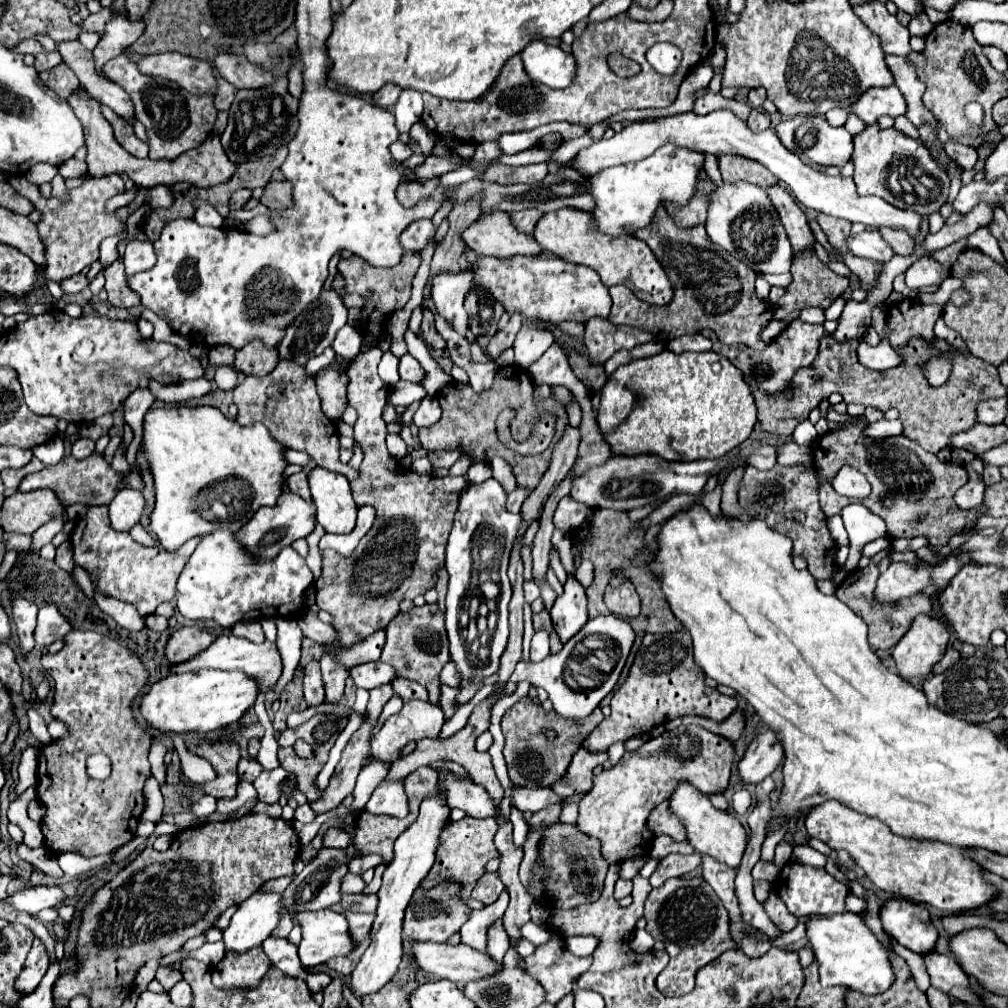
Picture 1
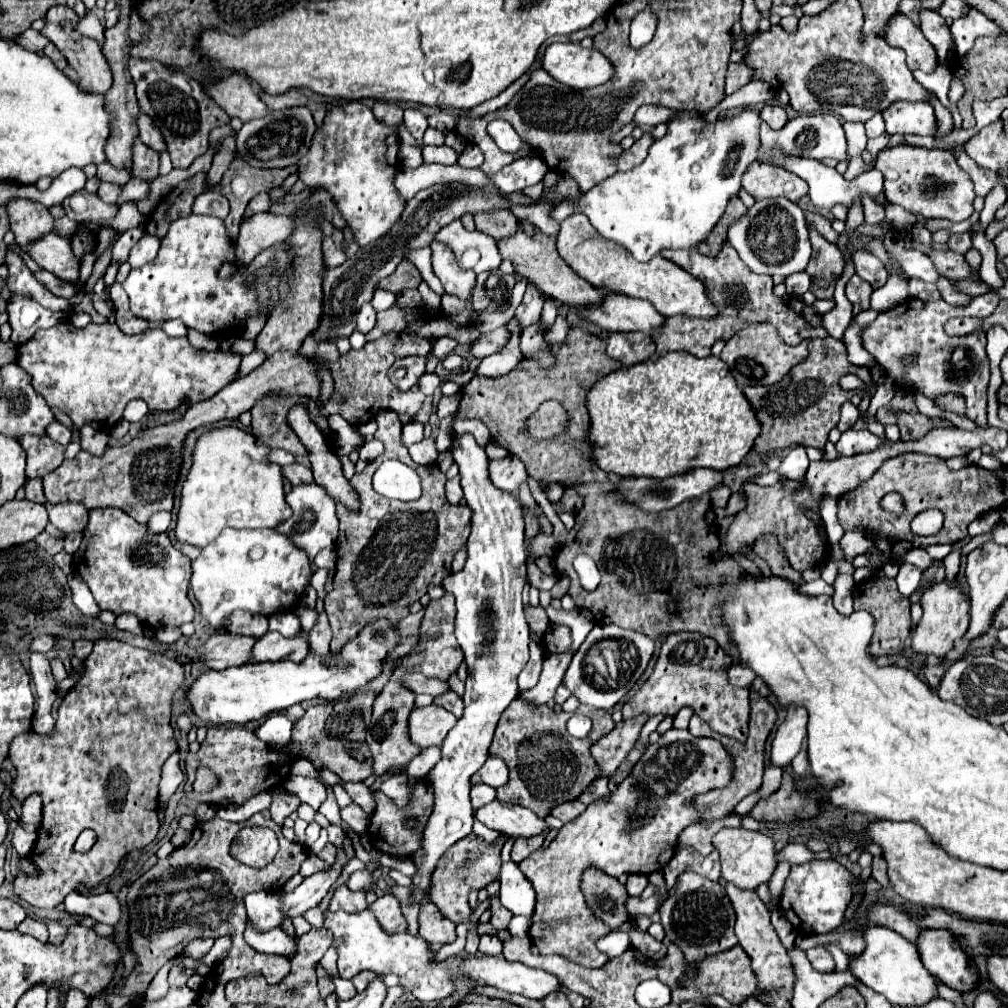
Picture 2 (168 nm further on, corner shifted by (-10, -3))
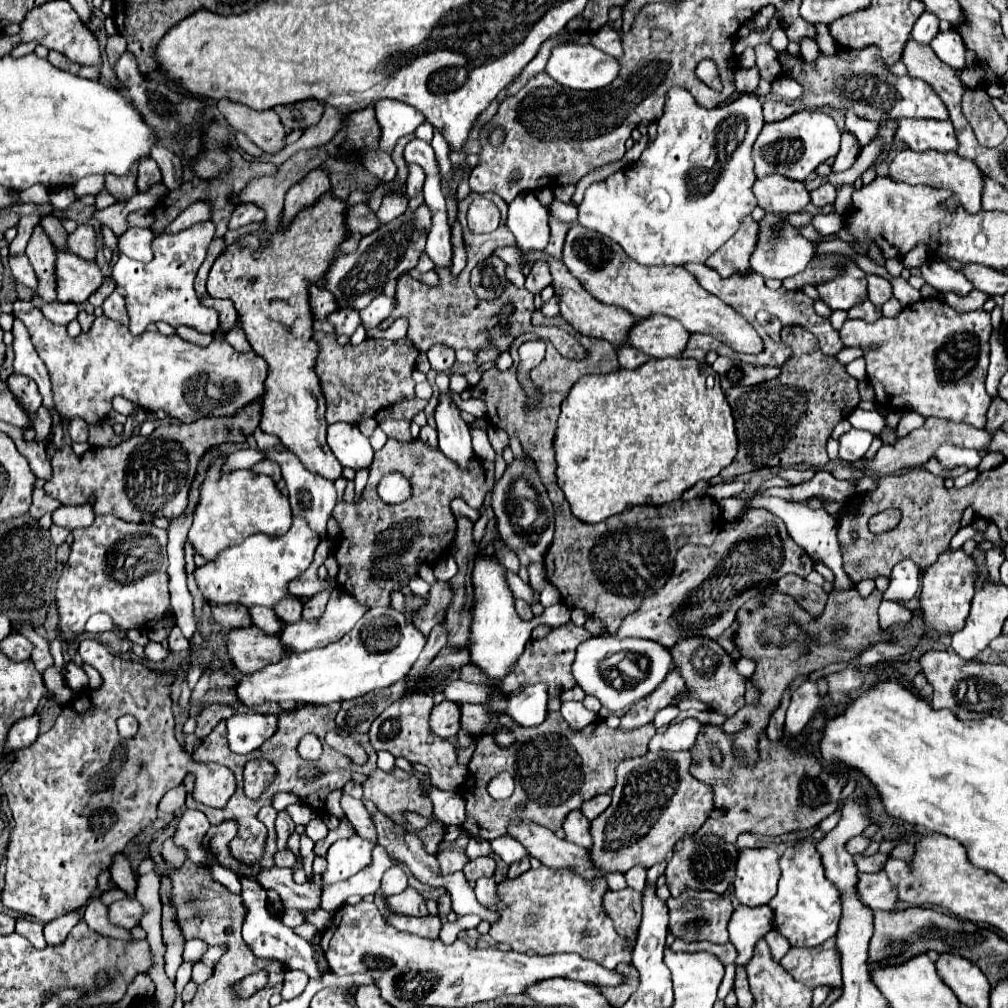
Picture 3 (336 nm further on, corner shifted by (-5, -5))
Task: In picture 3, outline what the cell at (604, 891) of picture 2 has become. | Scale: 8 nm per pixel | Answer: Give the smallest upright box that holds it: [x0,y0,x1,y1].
[605,890,641,938]

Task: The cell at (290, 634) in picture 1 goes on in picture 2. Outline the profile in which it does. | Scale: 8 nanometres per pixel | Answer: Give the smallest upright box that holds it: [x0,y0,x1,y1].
[268,612,302,638]

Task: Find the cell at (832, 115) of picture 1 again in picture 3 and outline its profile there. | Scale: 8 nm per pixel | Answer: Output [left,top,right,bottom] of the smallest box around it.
[833,132,859,172]

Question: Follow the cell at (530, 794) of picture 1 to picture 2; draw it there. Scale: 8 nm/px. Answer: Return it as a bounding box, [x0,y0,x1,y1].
[550,800,586,822]

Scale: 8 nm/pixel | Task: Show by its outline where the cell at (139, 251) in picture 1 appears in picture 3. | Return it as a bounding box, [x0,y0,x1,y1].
[119,228,155,262]

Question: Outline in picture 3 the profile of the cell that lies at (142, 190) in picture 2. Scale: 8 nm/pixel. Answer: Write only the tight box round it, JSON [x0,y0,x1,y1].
[67,224,97,260]

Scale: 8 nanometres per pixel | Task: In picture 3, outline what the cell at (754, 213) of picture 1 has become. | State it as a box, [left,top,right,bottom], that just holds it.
[751,212,815,280]

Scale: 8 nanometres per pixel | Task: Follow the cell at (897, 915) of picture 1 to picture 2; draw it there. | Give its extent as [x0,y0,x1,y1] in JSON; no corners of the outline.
[914,928,978,992]

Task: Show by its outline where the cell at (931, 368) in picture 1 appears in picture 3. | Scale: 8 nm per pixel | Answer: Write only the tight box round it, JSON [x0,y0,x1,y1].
[839,298,993,428]

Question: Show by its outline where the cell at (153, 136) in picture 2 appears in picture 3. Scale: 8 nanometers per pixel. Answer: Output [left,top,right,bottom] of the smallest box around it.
[151,146,183,190]

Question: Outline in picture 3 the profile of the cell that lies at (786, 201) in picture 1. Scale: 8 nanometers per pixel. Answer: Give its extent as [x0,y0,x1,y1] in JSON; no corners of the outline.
[817,262,867,310]

